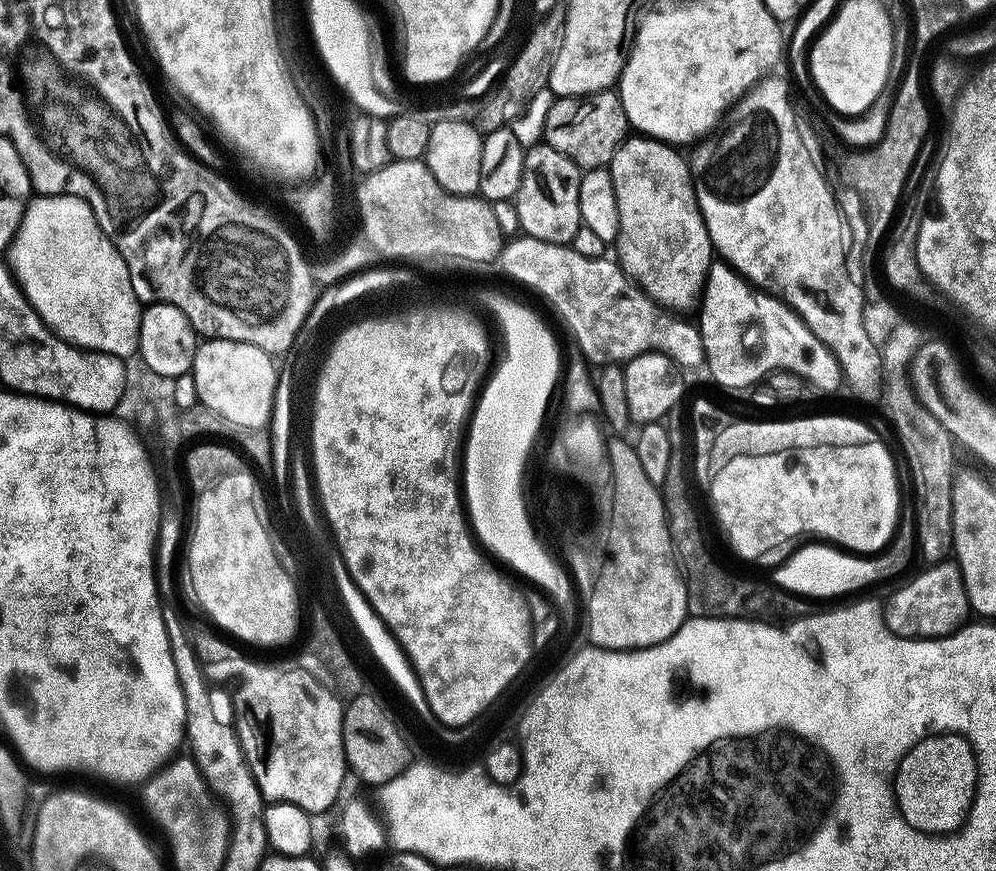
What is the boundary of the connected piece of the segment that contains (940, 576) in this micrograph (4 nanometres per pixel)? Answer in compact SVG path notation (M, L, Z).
M954 562L933 563L925 567L925 572L920 572L909 584L904 584L892 597L888 604L883 605L884 622L888 629L894 634L905 636L907 640L935 640L937 636L948 636L955 632L969 619L970 609L968 607L968 595L962 582L960 568Z

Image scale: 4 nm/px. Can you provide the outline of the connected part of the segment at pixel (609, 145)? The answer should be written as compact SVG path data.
M605 90L592 92L588 96L562 96L553 99L550 114L546 116L544 140L559 152L571 157L582 170L587 170L611 165L614 154L629 132L630 125L626 118L626 110L622 106L619 95L615 91Z

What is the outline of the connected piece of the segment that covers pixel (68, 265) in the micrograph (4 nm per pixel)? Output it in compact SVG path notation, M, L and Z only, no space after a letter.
M33 195L6 255L6 263L24 297L55 336L85 352L101 352L121 358L137 355L142 304L134 294L134 286L130 286L130 270L126 270L122 254L118 254L114 242L106 238L102 226L98 226L98 218L94 218L94 210L90 210L86 201L77 196Z

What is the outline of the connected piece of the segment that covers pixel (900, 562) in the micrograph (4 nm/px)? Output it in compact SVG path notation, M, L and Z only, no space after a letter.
M901 515L898 531L892 538L892 543L882 552L870 554L865 560L848 560L848 556L836 556L836 552L828 552L828 548L819 542L805 543L784 564L775 569L775 587L784 588L787 592L797 592L799 596L842 596L848 592L856 592L859 588L868 588L879 580L892 580L900 576L912 564L912 555L916 556L917 527L911 515Z

